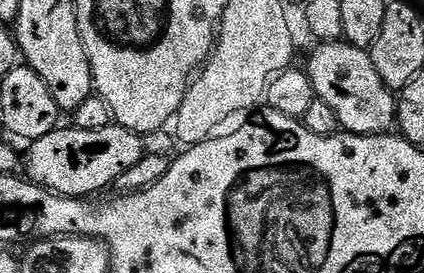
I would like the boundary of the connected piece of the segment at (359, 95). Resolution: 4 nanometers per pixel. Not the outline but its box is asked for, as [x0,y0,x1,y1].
[307,41,397,137]

